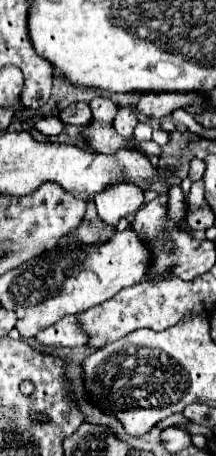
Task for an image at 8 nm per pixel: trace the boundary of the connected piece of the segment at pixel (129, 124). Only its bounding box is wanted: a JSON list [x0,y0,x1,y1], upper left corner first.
[114,108,136,138]

